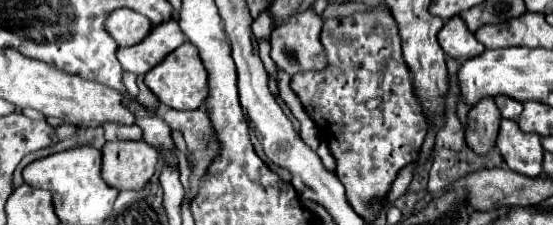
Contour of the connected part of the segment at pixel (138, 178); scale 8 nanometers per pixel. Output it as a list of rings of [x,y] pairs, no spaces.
[[[143,140],[103,146],[103,180],[117,190],[141,190],[155,174],[159,152]]]

